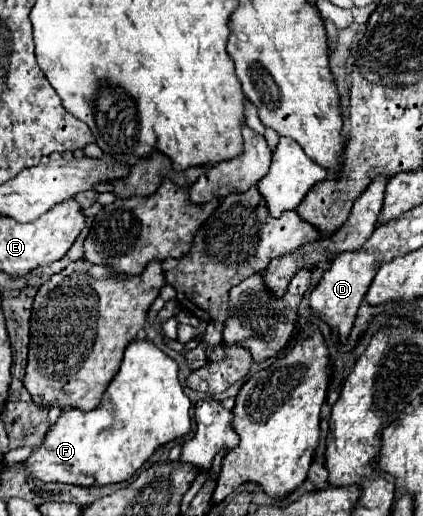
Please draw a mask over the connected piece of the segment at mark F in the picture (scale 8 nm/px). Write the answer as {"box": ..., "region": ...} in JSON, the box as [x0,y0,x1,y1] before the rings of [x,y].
{"box":[16,340,190,486],"region":[[[132,340],[124,352],[124,360],[118,374],[102,396],[102,402],[88,412],[80,408],[64,408],[62,416],[50,426],[42,446],[16,468],[28,472],[30,476],[42,482],[64,482],[76,486],[102,486],[110,482],[128,480],[152,456],[158,446],[190,432],[190,400],[182,390],[178,370],[178,362],[164,354],[152,340]]]}

